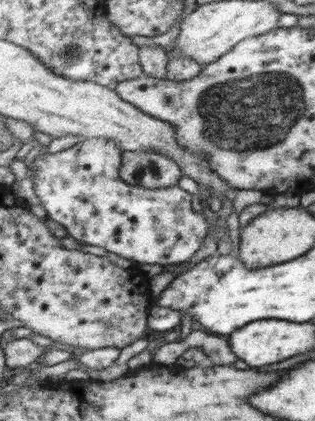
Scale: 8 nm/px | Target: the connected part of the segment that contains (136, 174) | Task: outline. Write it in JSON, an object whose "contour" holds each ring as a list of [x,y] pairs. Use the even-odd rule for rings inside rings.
{"contour":[[[153,151],[122,154],[121,176],[131,185],[149,189],[177,186],[184,175],[175,159]]]}

